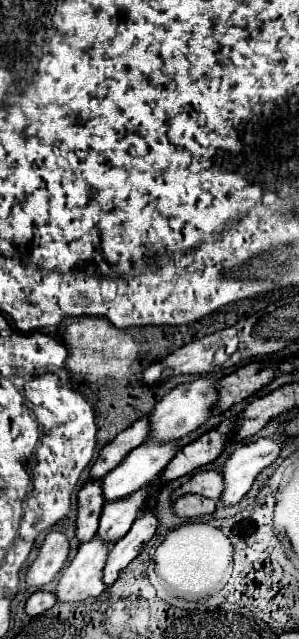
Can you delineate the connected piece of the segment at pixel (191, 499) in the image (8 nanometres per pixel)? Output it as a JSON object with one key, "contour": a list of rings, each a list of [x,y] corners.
{"contour":[[[186,494],[174,502],[174,514],[184,516],[184,518],[198,518],[212,514],[216,510],[216,502],[210,498],[202,498],[196,494]]]}

